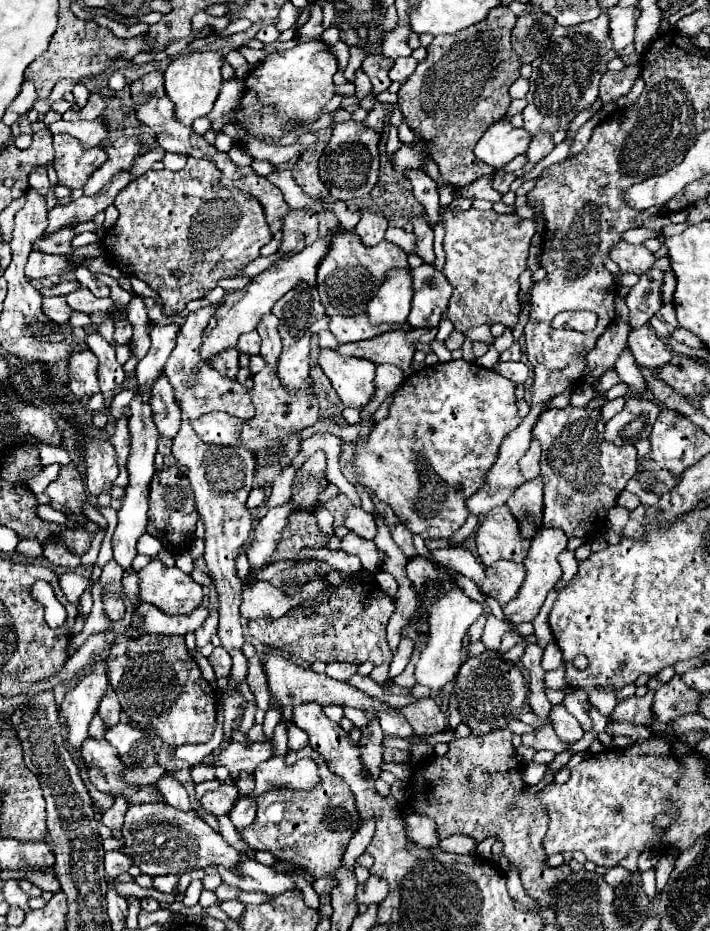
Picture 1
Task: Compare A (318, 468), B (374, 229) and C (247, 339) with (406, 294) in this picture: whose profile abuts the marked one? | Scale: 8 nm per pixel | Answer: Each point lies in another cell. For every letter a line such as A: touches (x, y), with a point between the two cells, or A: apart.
A: apart
B: apart
C: apart

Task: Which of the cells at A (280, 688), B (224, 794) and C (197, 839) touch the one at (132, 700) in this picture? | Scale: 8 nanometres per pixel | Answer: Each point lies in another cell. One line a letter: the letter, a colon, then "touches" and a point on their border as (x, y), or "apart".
A: apart
B: apart
C: apart

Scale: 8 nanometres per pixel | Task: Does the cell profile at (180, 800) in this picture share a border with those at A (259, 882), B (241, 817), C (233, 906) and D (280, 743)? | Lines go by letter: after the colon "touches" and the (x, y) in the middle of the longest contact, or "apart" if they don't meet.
A: apart
B: apart
C: apart
D: apart

